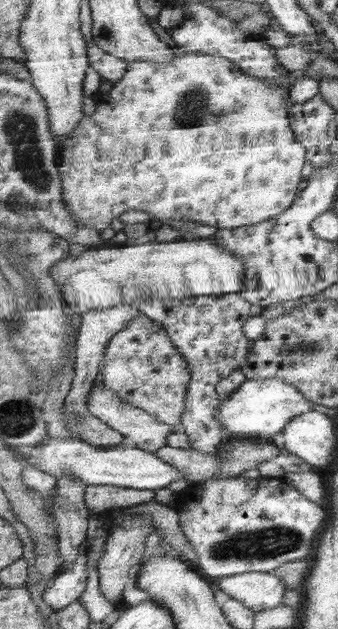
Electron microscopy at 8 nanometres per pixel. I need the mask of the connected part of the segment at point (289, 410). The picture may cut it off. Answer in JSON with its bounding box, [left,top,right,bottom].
[216,379,313,439]

